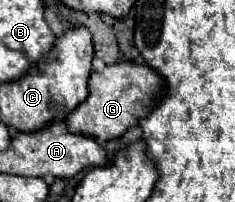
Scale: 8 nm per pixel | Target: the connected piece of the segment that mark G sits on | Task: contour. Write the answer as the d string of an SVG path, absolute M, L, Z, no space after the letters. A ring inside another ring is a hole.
M113 63L99 73L89 77L89 97L69 113L65 119L71 133L81 133L97 143L107 143L111 139L121 139L129 127L135 127L139 119L153 111L155 99L163 93L161 77L147 65L137 63Z

